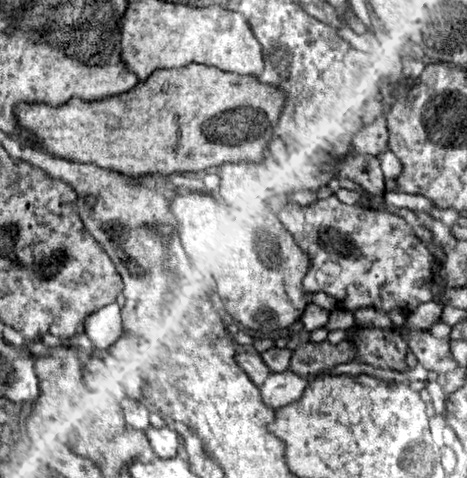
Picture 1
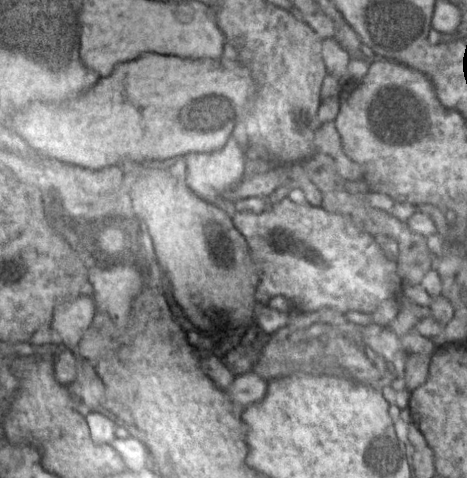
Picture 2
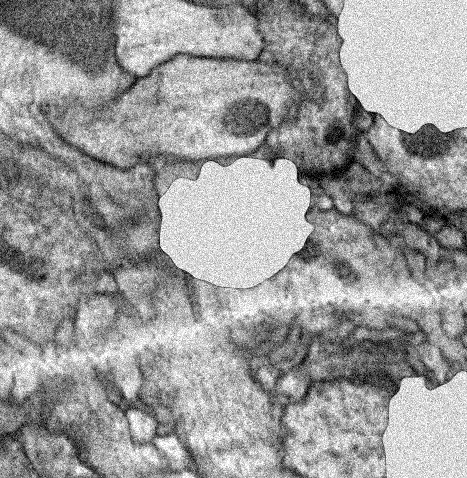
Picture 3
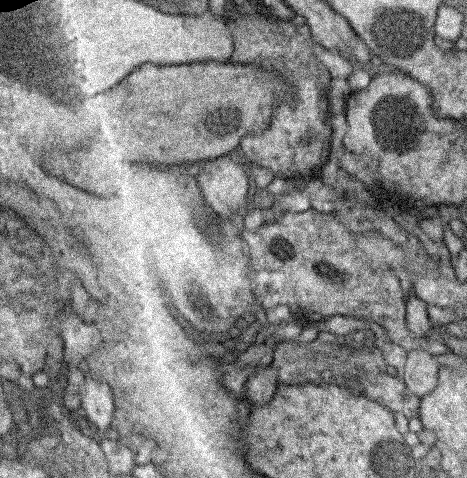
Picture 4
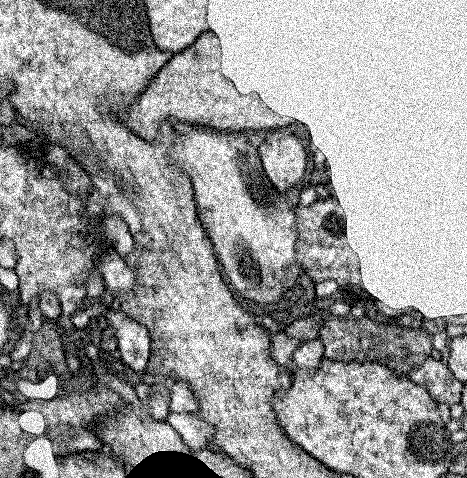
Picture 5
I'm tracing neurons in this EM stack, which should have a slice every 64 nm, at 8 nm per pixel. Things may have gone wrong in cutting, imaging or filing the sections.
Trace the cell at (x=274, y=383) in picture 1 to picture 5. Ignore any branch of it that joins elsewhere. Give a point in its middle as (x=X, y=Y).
(x=309, y=356)

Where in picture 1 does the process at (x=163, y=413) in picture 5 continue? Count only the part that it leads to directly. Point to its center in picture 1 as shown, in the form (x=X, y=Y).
(x=137, y=415)

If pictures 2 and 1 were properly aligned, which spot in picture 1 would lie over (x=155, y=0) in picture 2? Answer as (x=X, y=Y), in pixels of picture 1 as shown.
(x=196, y=8)

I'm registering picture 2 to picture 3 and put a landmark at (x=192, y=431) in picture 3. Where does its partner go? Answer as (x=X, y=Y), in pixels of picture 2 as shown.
(x=153, y=433)

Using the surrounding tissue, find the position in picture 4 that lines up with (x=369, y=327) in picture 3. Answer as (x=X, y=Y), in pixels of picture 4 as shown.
(x=332, y=332)

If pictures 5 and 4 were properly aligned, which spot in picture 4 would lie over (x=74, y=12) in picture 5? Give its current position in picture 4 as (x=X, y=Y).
(x=13, y=73)

